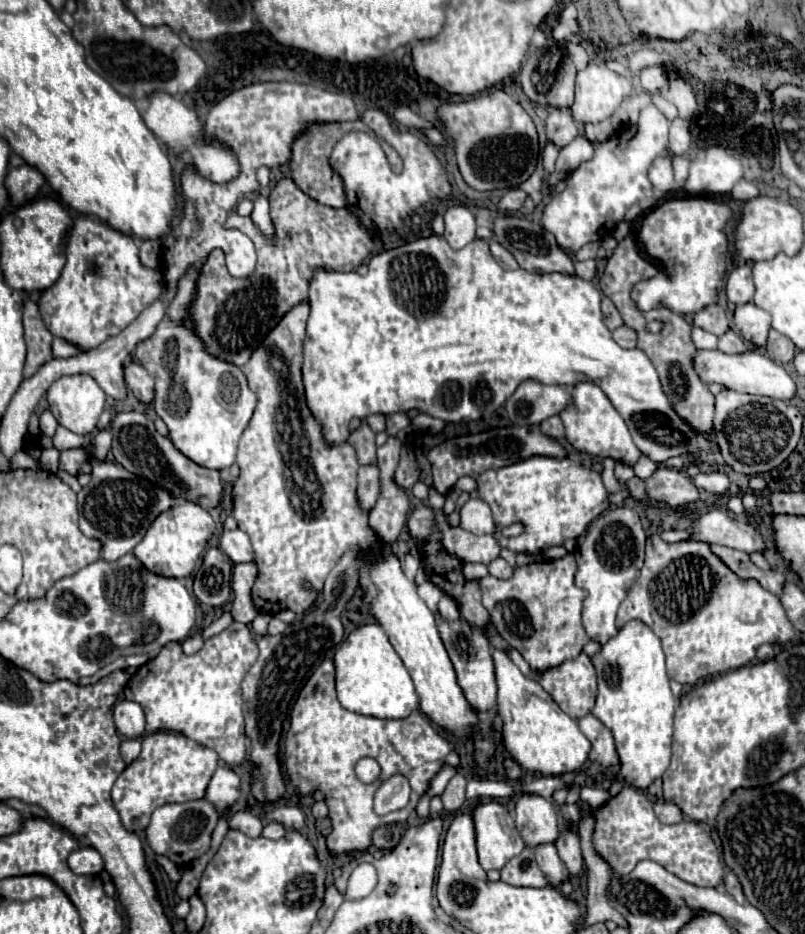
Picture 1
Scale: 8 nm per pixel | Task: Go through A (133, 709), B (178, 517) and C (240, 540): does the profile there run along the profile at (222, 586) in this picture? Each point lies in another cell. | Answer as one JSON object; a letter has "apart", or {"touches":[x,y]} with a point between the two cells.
{"A":"apart","B":{"touches":[200,561]},"C":{"touches":[225,554]}}

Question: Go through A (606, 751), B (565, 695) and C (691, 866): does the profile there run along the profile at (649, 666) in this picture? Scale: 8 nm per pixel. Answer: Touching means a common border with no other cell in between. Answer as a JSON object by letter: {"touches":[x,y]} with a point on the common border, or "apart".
{"A":{"touches":[612,735]},"B":{"touches":[597,683]},"C":{"touches":[636,787]}}

